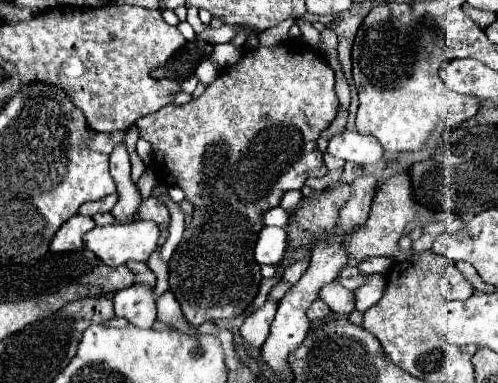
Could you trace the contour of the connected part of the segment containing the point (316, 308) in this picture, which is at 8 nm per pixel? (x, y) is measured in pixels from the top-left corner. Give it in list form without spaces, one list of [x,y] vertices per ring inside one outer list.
[[[316,299],[316,301],[310,305],[310,309],[308,309],[308,319],[310,319],[310,321],[322,321],[322,319],[326,319],[330,313],[332,313],[332,311],[324,305],[324,301]]]

